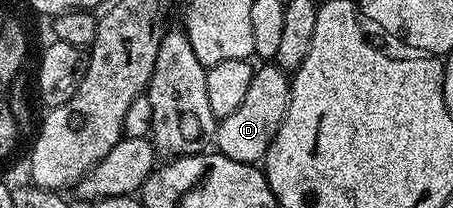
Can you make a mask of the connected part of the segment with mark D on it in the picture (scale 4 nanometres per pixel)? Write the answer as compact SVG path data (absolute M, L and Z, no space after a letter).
M259 66L252 77L252 85L248 85L244 102L217 124L213 137L213 142L218 143L217 154L232 157L232 161L261 164L284 121L284 113L288 109L290 100L291 82L291 76L281 67Z

